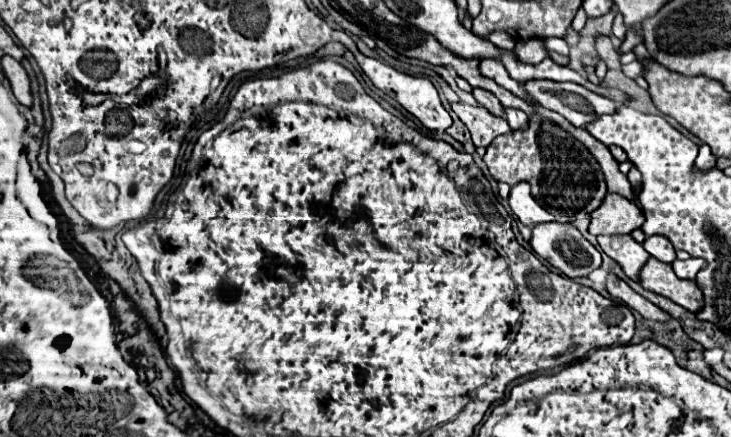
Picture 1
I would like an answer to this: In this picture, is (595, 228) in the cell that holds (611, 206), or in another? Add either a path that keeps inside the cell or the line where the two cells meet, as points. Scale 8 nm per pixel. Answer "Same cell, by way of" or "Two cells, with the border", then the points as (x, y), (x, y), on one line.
Same cell, by way of (604, 217)

